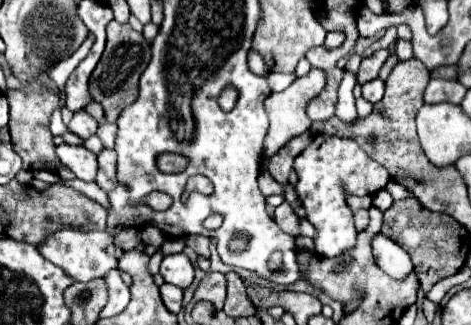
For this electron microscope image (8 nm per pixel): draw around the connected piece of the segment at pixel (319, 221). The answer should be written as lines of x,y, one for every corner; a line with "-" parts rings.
324,133
316,135
316,139
294,159
294,171
298,175
296,193
306,209
306,219
316,229
316,251
324,257
334,257
346,249
352,249
358,231
354,227
346,195
374,195
390,181
388,171
370,159
356,141
346,137
330,137

